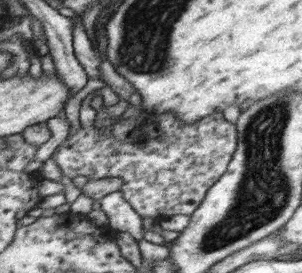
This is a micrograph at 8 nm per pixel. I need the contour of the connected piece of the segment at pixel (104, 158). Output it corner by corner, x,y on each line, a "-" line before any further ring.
215,111
197,122
183,122
175,112
163,114
147,113
144,123
130,135
131,142
115,139
112,134
103,135
96,126
77,129
77,133
64,137
64,140
52,153
55,165
62,175
71,180
73,177
87,177
98,180
107,177
121,177
123,185
120,193
142,217
153,220
173,217
173,215
191,215
202,205
207,190
225,173
238,145
236,125
223,118
222,112

